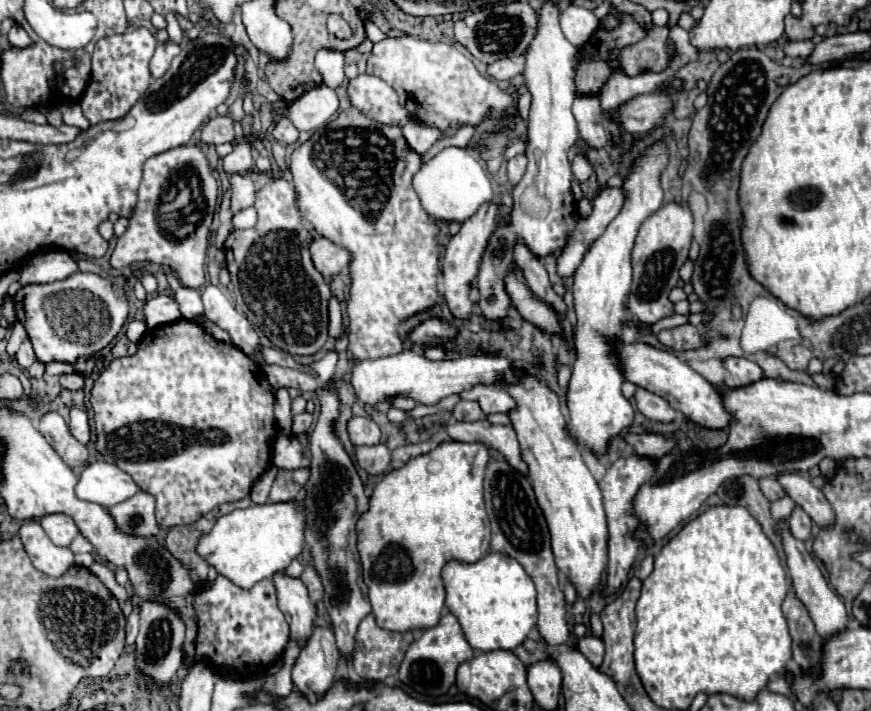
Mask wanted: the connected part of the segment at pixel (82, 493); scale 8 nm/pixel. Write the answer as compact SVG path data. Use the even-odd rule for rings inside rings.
M94 461L80 473L76 495L84 501L98 503L102 507L112 507L116 503L134 497L140 491L136 481L128 477L122 469L106 461Z

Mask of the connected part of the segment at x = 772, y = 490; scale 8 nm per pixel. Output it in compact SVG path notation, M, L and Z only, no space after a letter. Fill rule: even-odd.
M774 477L760 479L760 489L762 489L762 493L764 493L770 501L776 501L776 499L786 497L786 493L784 493L782 485L780 485L780 483L778 483L778 479L774 479Z

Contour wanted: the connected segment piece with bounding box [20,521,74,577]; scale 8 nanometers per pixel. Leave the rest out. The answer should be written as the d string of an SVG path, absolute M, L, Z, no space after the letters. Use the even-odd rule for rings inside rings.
M24 521L20 527L20 539L34 567L50 577L62 577L74 565L74 553L70 549L56 547L38 521Z

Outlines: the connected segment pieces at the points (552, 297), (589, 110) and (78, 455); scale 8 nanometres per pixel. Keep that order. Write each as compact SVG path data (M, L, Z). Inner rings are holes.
M516 245L514 257L516 257L516 265L522 269L524 281L528 283L532 293L536 293L536 297L540 297L540 301L552 305L552 309L556 309L558 315L566 315L566 303L560 295L554 293L542 261L536 259L524 245Z
M578 96L573 105L574 117L578 121L580 139L592 147L602 149L608 143L608 133L604 131L604 117L597 97Z
M46 413L40 421L40 433L58 451L58 455L70 467L84 467L88 461L88 449L68 433L68 423L58 413Z

